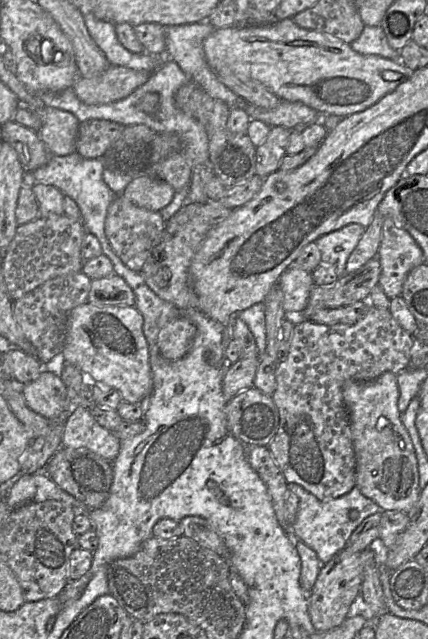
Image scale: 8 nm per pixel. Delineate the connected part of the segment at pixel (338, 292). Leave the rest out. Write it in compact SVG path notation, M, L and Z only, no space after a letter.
M376 256L355 272L338 277L330 285L314 285L307 307L301 314L286 314L286 318L296 325L308 320L318 309L338 308L357 301L368 301L372 289L378 284L380 274L381 265Z

